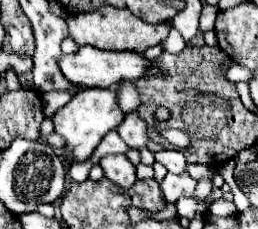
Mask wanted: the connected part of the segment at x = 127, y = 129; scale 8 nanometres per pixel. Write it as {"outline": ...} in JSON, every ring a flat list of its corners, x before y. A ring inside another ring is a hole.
{"outline":[[130,112,126,114,124,122,116,128,116,132,130,148,146,148,146,144,150,142,150,138,146,136,146,128,148,124,136,112]]}

